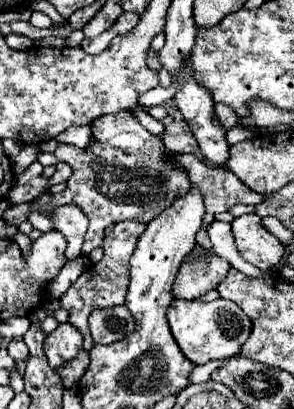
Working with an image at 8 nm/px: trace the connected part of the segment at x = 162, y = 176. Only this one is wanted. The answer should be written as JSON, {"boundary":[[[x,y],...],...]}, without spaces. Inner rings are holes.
{"boundary":[[[126,110],[124,114],[106,114],[92,122],[92,150],[76,150],[76,146],[60,144],[54,154],[60,162],[66,162],[72,168],[72,176],[62,194],[40,194],[34,200],[34,208],[40,214],[48,214],[48,210],[62,204],[78,206],[90,220],[82,246],[84,256],[100,246],[104,230],[110,224],[122,220],[148,224],[192,186],[188,174],[184,174],[180,166],[168,162],[168,150],[162,138],[150,134]]]}

